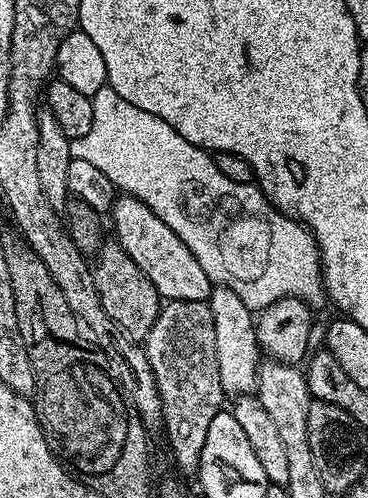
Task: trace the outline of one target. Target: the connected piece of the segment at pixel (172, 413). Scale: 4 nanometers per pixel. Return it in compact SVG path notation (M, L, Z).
M167 300L158 309L158 317L150 331L145 333L144 347L147 360L162 399L161 427L166 428L166 440L174 451L174 460L182 468L197 469L204 450L204 438L208 438L208 426L212 418L223 411L224 393L220 386L220 366L216 366L216 326L212 326L212 310L207 301Z

